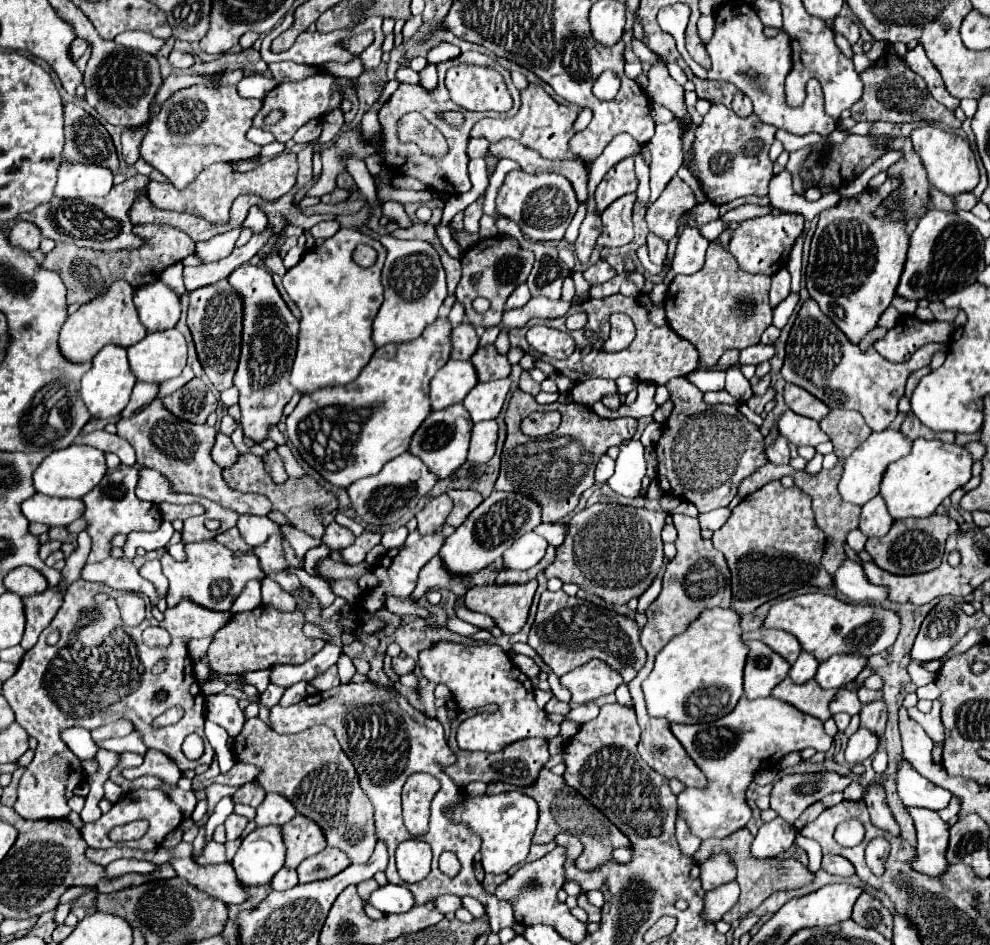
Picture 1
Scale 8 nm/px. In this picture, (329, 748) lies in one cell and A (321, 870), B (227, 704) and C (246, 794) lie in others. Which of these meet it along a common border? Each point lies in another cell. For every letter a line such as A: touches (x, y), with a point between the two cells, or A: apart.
A: touches (341, 851)
B: touches (237, 734)
C: touches (260, 786)

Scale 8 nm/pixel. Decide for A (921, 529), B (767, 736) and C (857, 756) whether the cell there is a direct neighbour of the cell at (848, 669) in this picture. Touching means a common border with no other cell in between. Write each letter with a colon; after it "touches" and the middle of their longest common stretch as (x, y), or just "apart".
A: apart
B: apart
C: apart

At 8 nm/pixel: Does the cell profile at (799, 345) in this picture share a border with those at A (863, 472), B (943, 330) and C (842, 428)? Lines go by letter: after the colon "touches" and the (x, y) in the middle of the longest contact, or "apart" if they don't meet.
A: touches (882, 429)
B: touches (911, 356)
C: touches (855, 411)

